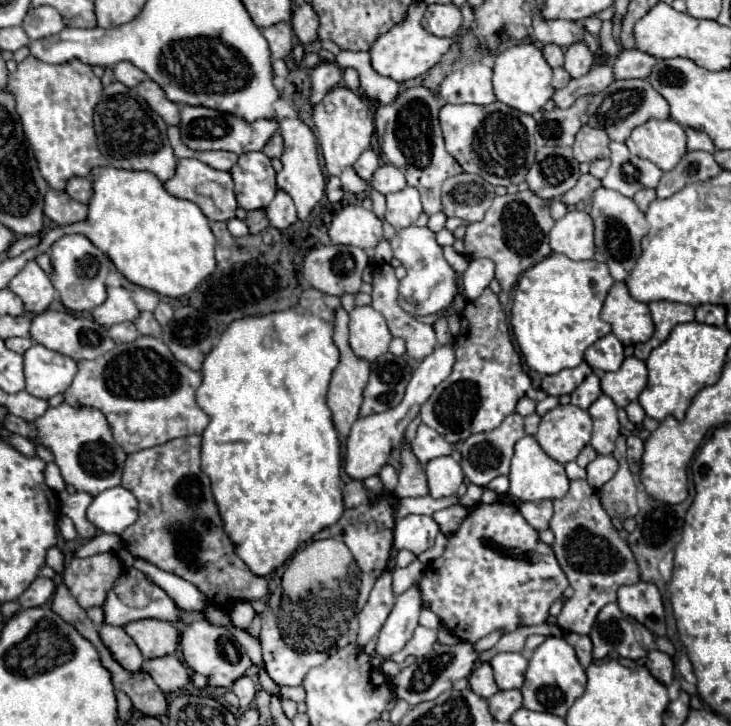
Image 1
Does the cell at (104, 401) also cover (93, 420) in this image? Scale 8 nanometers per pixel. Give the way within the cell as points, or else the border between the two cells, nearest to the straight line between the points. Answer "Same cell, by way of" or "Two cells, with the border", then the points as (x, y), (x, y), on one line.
Two cells, with the border (65, 401), (72, 406), (92, 407), (102, 412), (108, 419), (108, 424), (116, 442), (122, 446), (127, 454)

